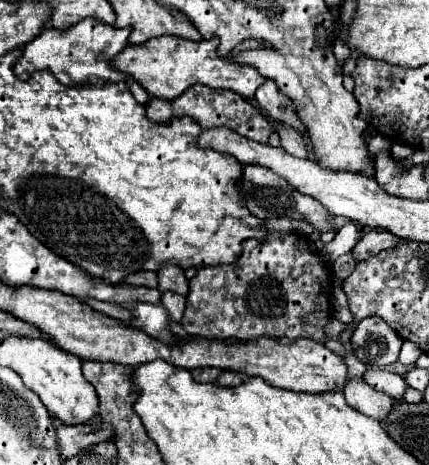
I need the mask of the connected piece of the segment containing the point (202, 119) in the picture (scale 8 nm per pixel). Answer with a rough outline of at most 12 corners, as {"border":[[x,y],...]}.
{"border":[[197,84],[163,100],[155,118],[179,114],[201,128],[229,126],[267,144],[273,126],[231,90]]}

